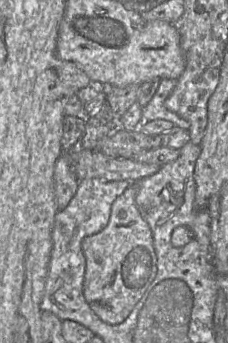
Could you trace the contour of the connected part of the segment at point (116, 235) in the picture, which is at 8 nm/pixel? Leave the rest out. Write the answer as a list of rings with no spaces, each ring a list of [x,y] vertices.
[[[134,183],[114,201],[106,227],[81,242],[86,260],[83,282],[85,301],[103,322],[122,323],[142,298],[157,272],[151,229],[135,202]]]

